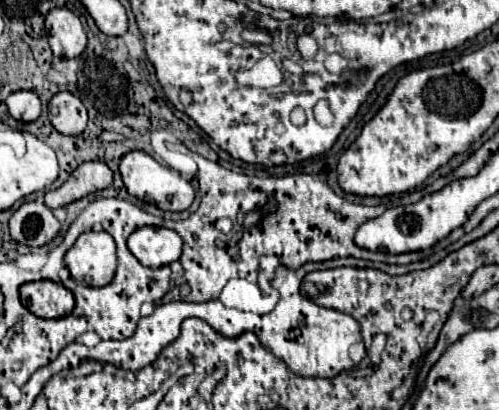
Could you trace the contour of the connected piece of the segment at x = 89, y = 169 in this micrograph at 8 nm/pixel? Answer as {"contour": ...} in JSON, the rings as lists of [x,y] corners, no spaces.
{"contour":[[[87,161],[75,167],[75,171],[69,175],[69,181],[65,181],[59,189],[45,193],[45,205],[51,209],[69,205],[71,201],[77,201],[93,191],[105,189],[113,183],[111,169],[101,161]]]}

